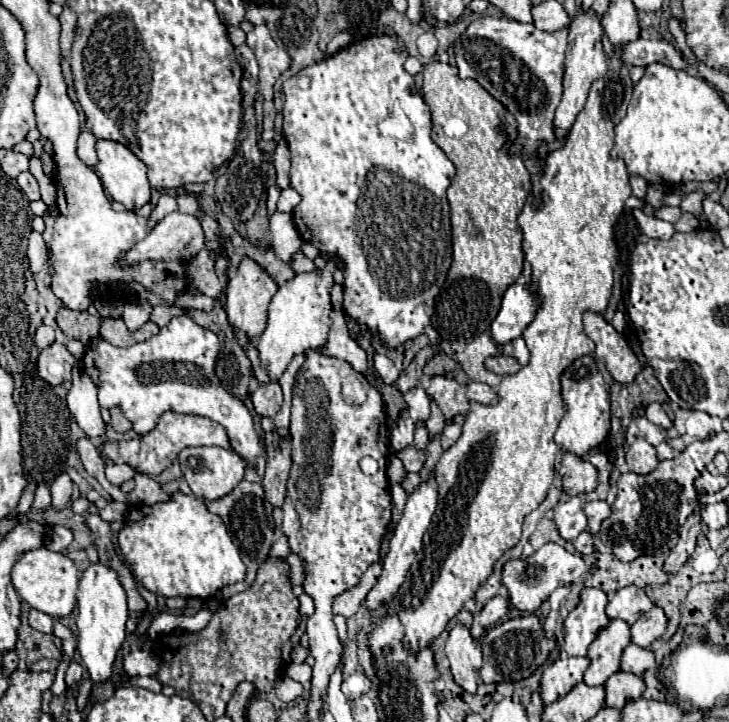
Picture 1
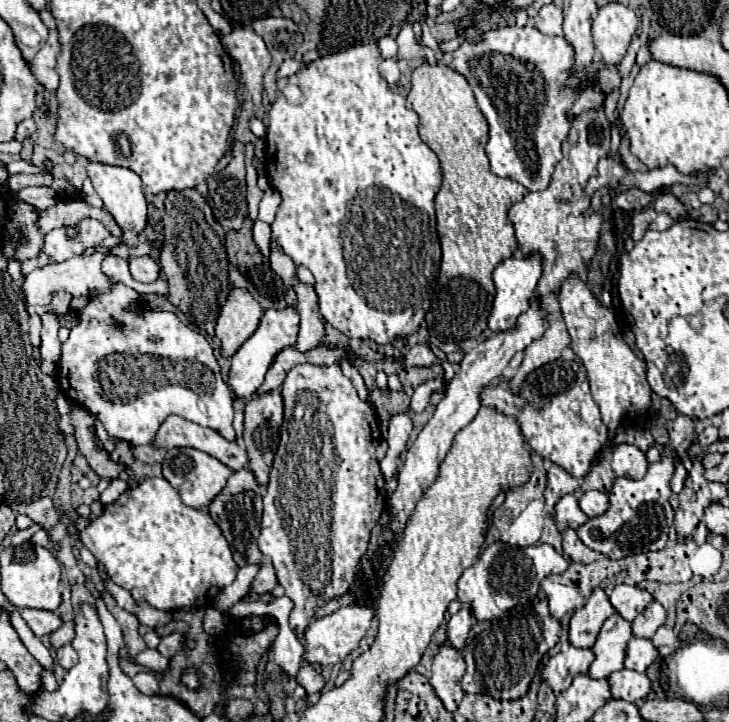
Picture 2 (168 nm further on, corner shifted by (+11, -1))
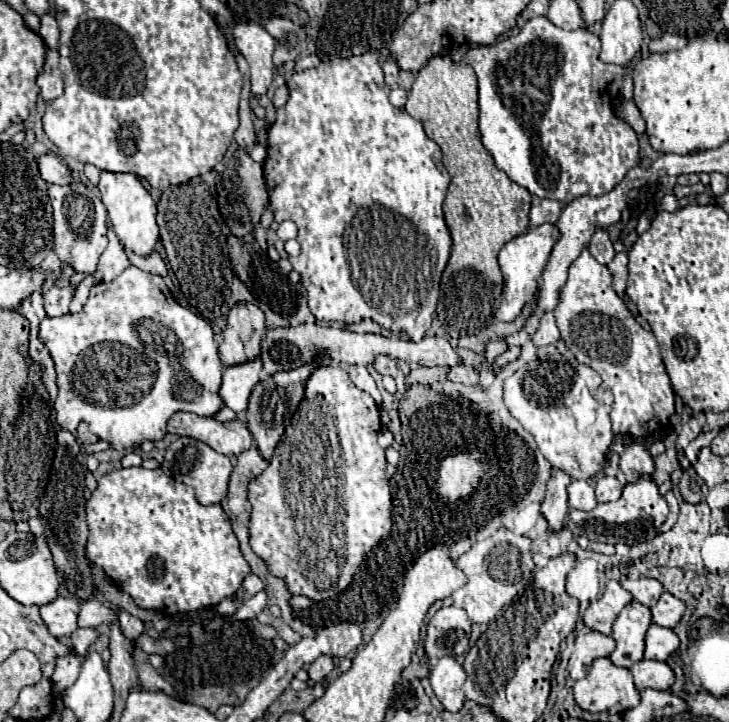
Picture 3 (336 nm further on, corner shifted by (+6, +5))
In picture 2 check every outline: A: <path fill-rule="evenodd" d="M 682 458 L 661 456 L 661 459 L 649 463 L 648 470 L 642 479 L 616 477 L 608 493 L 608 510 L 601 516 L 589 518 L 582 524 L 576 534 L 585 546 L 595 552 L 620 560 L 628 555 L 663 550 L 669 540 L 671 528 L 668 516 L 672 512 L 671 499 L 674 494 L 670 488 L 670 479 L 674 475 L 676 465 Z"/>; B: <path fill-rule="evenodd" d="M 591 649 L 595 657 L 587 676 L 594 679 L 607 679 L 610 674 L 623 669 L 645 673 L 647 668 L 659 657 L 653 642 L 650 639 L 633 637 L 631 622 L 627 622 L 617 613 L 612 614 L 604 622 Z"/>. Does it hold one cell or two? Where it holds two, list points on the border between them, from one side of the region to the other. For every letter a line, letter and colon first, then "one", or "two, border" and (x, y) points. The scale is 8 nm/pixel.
A: one
B: two, border (633, 637), (625, 647), (624, 668)

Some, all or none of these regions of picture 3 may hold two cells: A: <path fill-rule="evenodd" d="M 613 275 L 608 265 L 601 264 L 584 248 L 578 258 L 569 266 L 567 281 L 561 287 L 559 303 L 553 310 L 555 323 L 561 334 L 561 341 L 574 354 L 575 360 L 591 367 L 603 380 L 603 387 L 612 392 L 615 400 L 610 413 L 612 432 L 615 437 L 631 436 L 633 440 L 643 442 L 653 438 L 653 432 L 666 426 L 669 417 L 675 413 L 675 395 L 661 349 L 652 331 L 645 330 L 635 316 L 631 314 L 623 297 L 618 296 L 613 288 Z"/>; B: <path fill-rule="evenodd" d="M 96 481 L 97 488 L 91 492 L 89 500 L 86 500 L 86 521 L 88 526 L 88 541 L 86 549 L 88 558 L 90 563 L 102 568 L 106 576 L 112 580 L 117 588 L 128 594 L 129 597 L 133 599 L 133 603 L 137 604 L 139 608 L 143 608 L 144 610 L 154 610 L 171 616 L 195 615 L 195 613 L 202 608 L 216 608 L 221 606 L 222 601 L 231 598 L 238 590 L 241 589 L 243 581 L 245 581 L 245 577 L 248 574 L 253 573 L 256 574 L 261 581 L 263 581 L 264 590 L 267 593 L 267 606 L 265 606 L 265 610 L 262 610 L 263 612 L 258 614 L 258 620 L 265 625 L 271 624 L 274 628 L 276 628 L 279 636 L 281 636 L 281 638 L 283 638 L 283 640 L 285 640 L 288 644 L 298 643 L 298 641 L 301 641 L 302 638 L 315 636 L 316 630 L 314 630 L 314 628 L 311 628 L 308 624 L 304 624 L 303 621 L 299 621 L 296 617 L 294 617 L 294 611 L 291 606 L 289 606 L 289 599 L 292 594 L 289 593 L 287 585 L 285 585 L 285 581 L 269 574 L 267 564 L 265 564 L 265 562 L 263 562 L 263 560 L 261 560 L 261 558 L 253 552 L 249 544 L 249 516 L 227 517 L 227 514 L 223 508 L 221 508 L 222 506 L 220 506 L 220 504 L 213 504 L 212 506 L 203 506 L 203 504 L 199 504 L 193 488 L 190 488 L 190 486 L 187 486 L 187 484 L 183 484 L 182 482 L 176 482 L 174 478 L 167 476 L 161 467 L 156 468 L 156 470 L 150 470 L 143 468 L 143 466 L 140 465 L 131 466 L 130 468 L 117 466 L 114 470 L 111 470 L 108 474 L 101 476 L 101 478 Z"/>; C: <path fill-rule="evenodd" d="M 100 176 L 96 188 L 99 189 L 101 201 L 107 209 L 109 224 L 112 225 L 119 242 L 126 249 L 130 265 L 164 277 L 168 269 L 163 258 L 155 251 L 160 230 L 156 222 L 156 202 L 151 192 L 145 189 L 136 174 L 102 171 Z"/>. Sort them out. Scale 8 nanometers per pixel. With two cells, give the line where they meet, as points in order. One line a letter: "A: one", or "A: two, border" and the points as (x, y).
A: one
B: two, border (229, 517), (232, 532), (238, 539), (240, 551), (248, 563), (250, 572)
C: two, border (126, 251), (130, 250), (139, 255), (148, 255), (154, 251)

